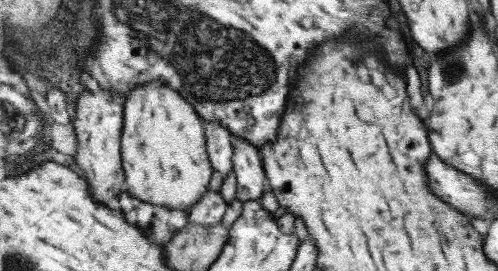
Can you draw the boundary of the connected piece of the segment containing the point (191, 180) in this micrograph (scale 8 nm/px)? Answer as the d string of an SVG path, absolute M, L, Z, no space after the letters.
M148 82L130 90L125 100L125 129L121 141L128 193L142 202L168 208L190 211L198 205L206 195L214 170L209 158L205 123L194 104L164 82Z

